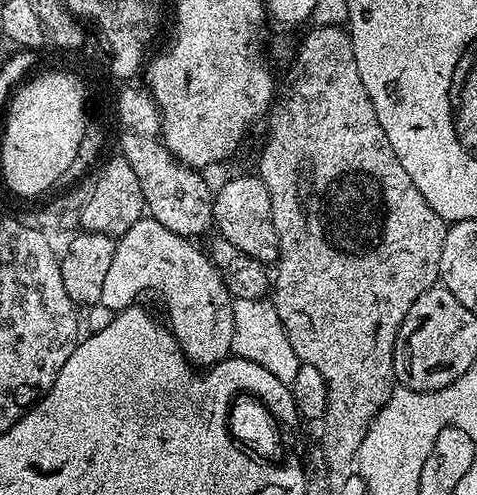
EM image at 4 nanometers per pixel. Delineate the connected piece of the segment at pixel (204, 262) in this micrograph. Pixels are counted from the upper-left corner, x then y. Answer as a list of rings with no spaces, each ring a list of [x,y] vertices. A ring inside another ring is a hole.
[[[146,215],[136,221],[126,233],[116,238],[117,250],[111,259],[111,267],[107,271],[107,282],[145,281],[149,289],[158,289],[165,300],[165,309],[169,312],[168,328],[185,357],[194,366],[212,367],[231,353],[231,335],[233,334],[233,301],[227,287],[219,275],[219,271],[209,261],[208,252],[197,245],[192,245],[188,236],[173,233],[158,221]]]

